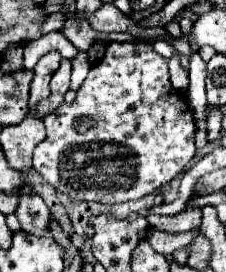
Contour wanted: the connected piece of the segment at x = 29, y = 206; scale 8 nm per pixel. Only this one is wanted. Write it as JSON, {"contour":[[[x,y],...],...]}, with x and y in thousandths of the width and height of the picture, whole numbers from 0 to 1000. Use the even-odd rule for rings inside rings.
{"contour":[[[106,713],[88,721],[88,750],[71,794],[97,824],[97,846],[150,868],[195,868],[212,846],[221,772],[168,713]]]}

